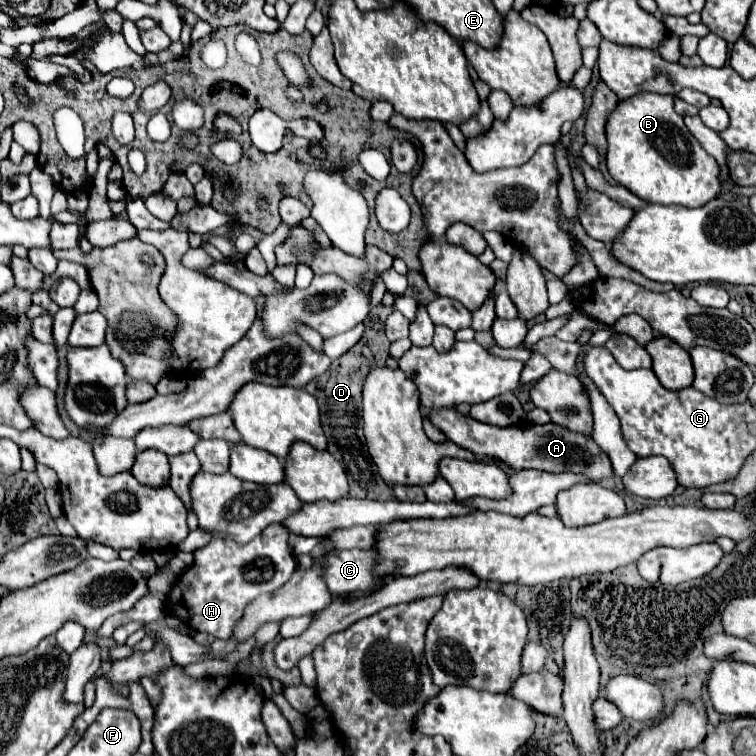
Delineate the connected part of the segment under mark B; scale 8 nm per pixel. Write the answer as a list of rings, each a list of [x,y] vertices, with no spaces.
[[[636,94],[628,100],[622,100],[616,110],[610,114],[606,124],[608,134],[608,172],[610,176],[628,188],[632,194],[642,198],[644,202],[652,204],[682,204],[688,208],[698,208],[708,204],[710,200],[718,198],[722,192],[722,178],[720,178],[720,164],[692,138],[686,130],[682,116],[676,114],[672,96],[660,94]]]

